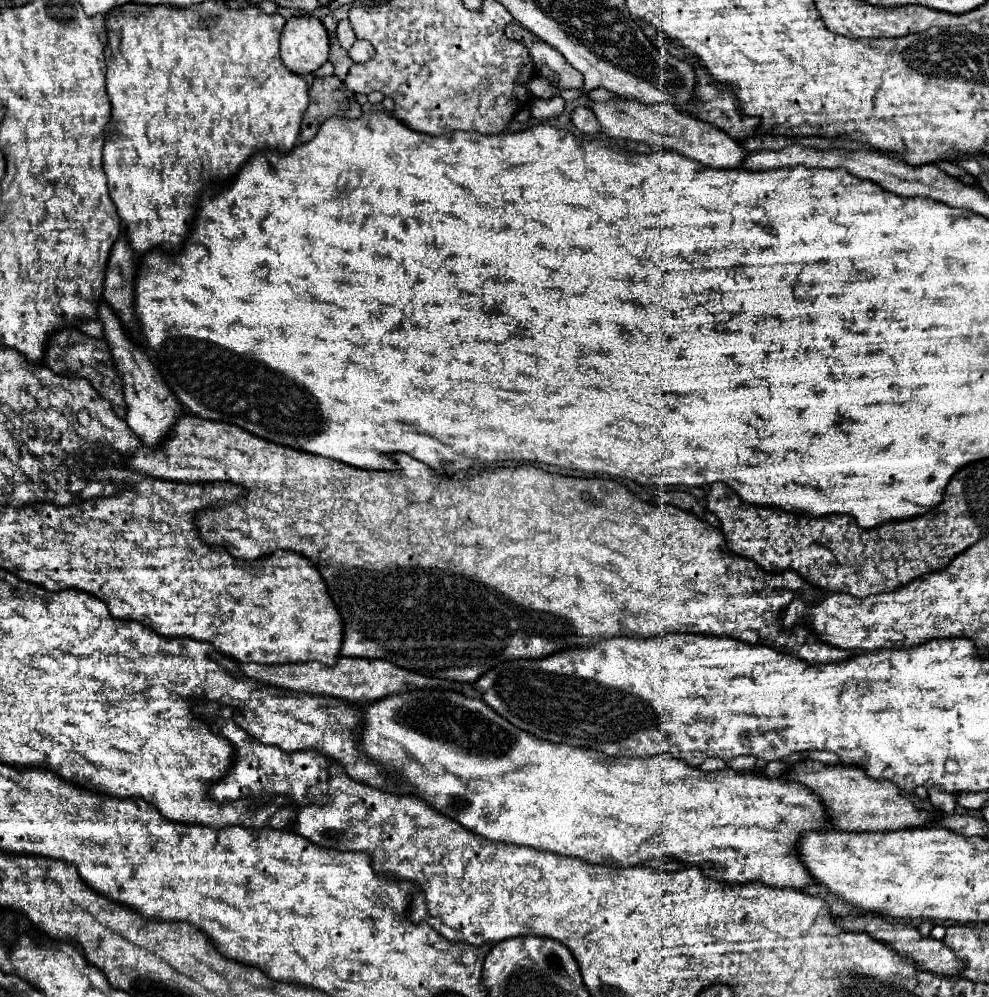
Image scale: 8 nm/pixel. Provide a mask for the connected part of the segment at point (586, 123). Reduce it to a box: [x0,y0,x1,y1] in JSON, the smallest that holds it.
[572,108,600,134]

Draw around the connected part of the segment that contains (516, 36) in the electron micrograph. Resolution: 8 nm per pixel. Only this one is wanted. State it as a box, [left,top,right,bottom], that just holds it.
[506,22,584,90]

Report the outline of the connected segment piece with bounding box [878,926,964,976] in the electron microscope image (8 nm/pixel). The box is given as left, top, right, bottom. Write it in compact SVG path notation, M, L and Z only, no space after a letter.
M914 926L886 928L878 938L902 958L912 960L926 972L934 972L938 976L956 976L956 972L964 968L964 964L956 960L954 952L944 942L918 934Z

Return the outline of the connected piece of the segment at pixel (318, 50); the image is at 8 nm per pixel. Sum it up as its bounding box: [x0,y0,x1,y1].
[280,16,330,74]

